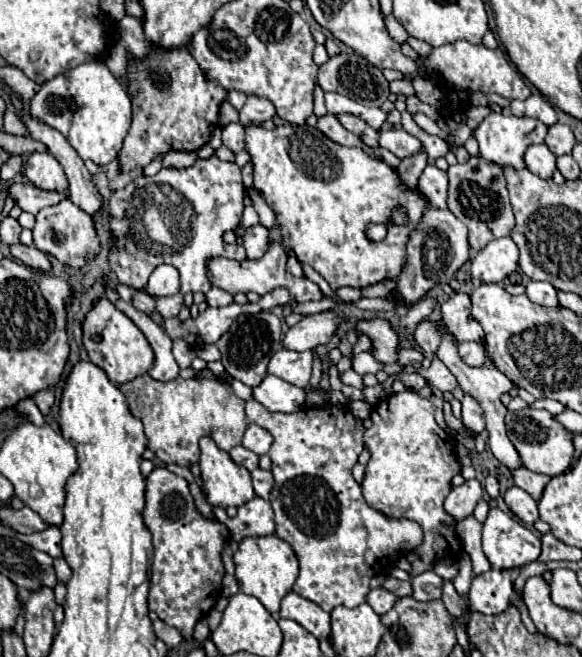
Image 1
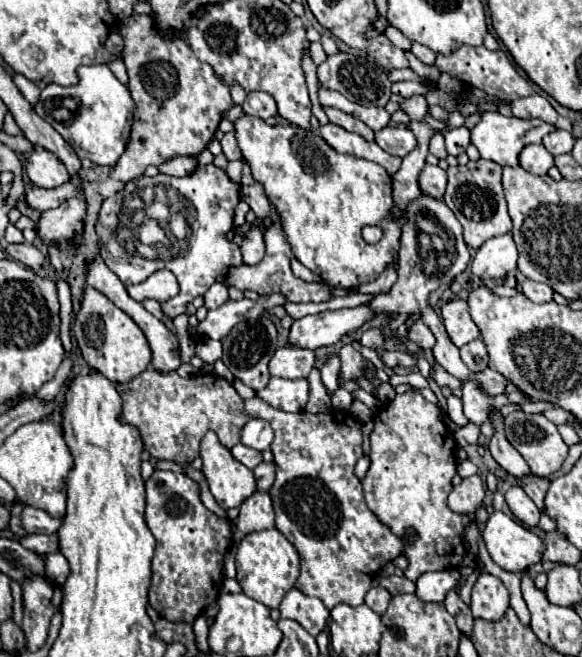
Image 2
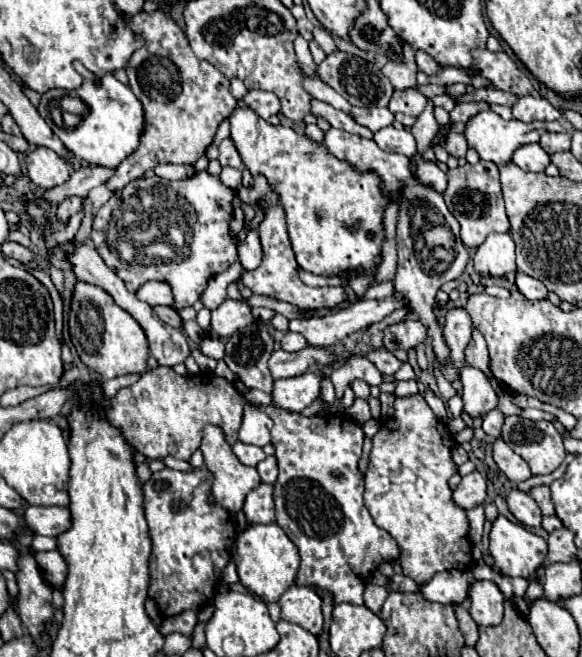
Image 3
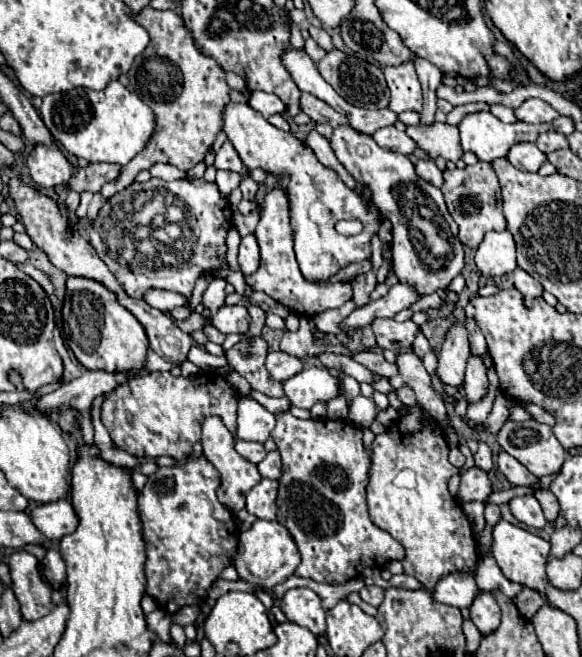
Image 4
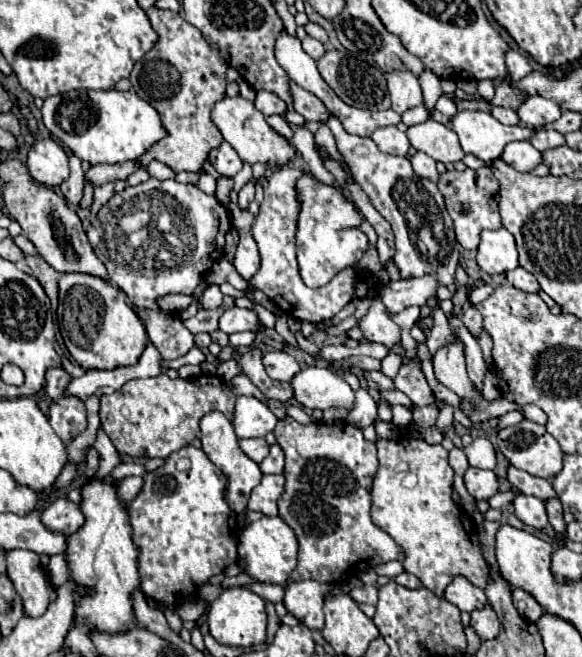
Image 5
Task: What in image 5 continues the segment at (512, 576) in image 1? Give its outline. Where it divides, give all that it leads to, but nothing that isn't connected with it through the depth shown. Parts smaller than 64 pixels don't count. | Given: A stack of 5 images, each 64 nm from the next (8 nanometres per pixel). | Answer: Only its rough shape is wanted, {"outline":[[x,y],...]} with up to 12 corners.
{"outline":[[490,604],[478,608],[470,626],[482,640],[498,636],[500,620]]}

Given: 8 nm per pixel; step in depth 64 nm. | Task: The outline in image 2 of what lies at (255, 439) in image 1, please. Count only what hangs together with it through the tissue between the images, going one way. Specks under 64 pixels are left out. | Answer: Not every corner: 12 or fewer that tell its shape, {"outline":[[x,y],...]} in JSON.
{"outline":[[250,420],[242,430],[242,444],[264,452],[272,444],[266,420]]}

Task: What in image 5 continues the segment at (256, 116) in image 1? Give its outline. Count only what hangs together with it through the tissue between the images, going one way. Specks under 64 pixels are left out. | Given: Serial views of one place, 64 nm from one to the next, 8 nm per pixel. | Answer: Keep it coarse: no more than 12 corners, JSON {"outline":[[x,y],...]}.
{"outline":[[256,92],[254,106],[264,114],[284,114],[286,104],[272,92]]}

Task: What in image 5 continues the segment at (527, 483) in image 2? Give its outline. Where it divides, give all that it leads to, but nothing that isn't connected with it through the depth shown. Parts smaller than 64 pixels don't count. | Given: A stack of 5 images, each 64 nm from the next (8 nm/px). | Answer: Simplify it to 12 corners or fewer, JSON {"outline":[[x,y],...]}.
{"outline":[[558,498],[544,500],[548,522],[556,532],[566,530]]}

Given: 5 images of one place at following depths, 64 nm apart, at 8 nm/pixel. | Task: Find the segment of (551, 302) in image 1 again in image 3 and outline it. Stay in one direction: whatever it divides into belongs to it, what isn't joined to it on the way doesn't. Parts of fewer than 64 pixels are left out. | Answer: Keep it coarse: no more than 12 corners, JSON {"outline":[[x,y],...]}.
{"outline":[[522,272],[516,286],[528,300],[544,300],[548,288]]}

